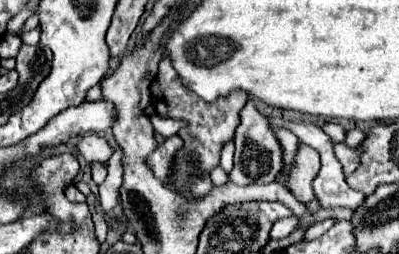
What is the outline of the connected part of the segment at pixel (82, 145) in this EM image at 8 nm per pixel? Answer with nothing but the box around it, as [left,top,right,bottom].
[76,135,112,163]

